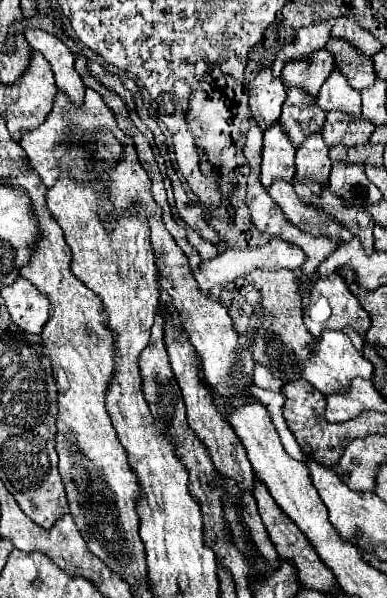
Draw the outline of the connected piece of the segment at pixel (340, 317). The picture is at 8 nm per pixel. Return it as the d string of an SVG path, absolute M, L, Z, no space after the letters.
M331 274L327 278L321 278L313 284L311 290L311 302L317 302L319 298L327 298L331 304L331 318L325 324L315 324L309 314L303 314L303 322L307 330L319 338L323 330L345 330L353 328L357 334L365 334L371 326L369 314L361 308L357 298L349 292L349 286L339 274Z

